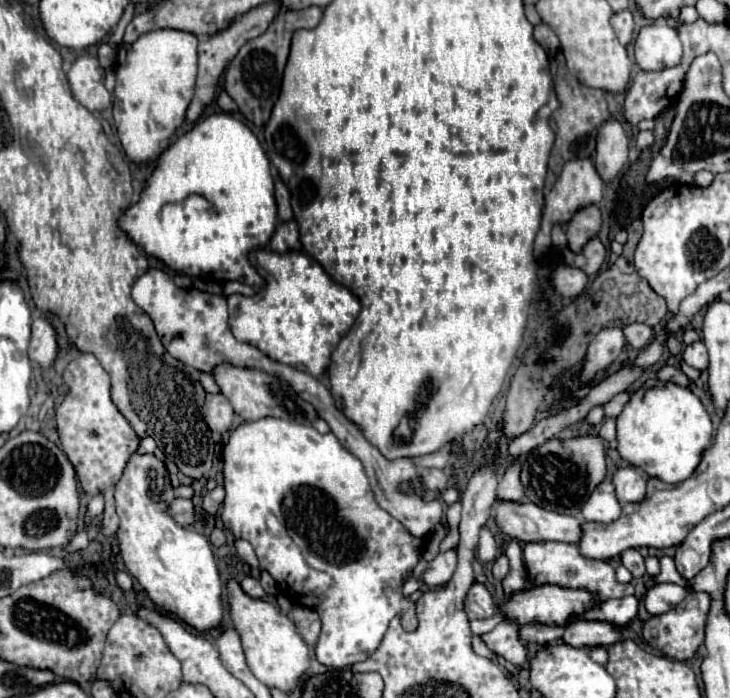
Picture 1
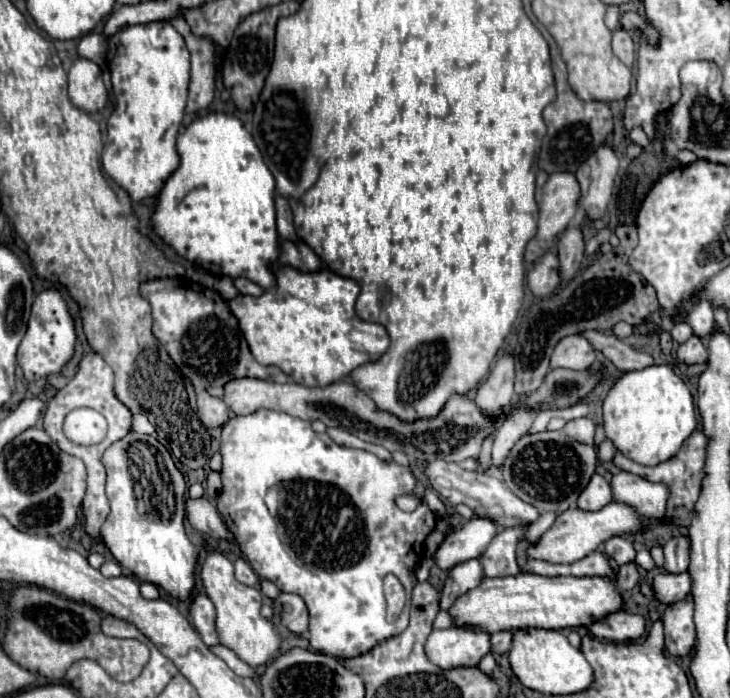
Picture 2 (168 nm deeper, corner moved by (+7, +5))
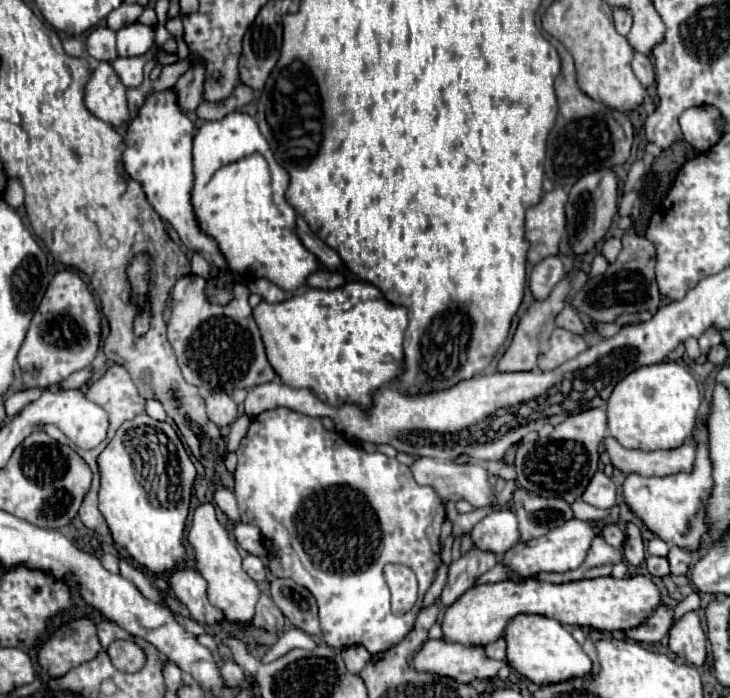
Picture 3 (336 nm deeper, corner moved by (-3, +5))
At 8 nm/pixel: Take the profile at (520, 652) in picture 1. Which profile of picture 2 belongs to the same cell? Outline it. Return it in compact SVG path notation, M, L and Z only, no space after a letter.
M449 627L443 631L433 631L429 641L425 643L425 655L441 669L455 669L455 667L477 667L479 661L491 651L489 633L477 633L467 627Z

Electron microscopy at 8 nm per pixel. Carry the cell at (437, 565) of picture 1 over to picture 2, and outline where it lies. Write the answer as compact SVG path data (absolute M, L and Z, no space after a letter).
M483 517L469 519L461 529L451 531L447 539L439 545L435 553L437 565L441 569L451 569L461 561L469 561L483 555L483 551L489 547L495 535L497 535L495 521Z

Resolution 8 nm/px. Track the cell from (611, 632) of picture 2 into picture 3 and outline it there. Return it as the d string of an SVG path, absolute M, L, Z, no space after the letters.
M659 605L645 623L625 631L625 637L639 641L639 643L655 643L655 641L663 639L663 635L671 629L671 625L673 625L671 607Z

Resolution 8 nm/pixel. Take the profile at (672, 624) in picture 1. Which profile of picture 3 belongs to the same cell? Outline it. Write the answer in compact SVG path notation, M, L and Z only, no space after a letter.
M695 611L685 613L669 631L669 649L691 665L703 665L707 657L705 643L707 637Z

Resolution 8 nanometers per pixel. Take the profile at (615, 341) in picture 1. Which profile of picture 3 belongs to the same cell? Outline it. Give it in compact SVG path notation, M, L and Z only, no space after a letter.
M555 329L547 351L539 355L539 369L541 371L557 369L559 365L573 359L575 355L579 355L585 349L587 349L587 343L583 337L579 337L567 329Z

